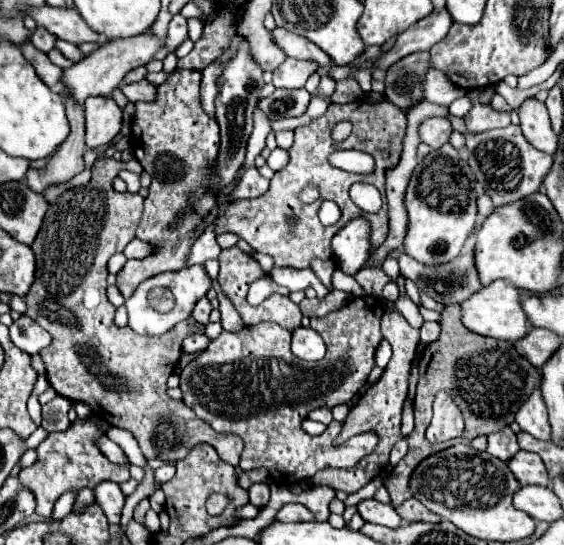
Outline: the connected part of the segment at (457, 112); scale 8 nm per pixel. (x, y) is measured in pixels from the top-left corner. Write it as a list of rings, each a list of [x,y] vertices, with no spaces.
[[[463,96],[458,98],[458,100],[454,100],[452,104],[448,106],[449,112],[452,112],[454,116],[458,116],[458,118],[462,118],[464,114],[467,114],[472,106],[471,100],[467,96]]]

